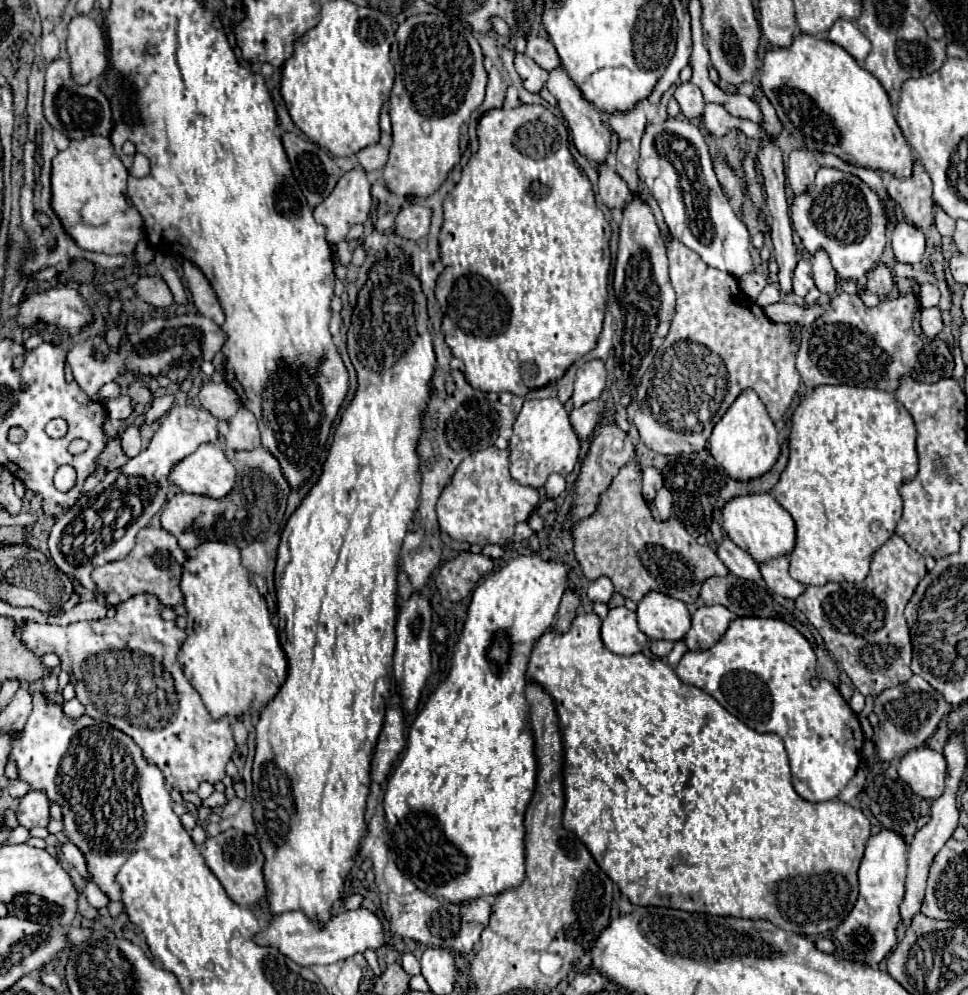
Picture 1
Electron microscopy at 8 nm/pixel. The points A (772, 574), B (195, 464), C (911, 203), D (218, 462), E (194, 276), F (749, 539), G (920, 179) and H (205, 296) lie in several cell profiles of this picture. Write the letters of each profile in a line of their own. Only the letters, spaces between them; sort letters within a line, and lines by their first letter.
A
B D
C G
E H
F

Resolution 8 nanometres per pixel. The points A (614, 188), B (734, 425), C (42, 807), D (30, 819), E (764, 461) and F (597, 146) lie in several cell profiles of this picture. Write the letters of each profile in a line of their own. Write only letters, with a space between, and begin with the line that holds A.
A
B E
C D
F

